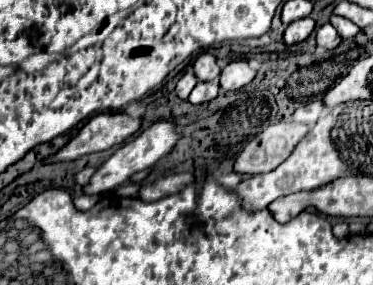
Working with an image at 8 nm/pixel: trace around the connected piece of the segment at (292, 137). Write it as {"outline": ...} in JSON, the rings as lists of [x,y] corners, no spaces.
{"outline":[[[277,123],[269,125],[263,133],[247,143],[235,161],[237,173],[267,173],[281,165],[295,149],[295,145],[309,133],[303,123]]]}

